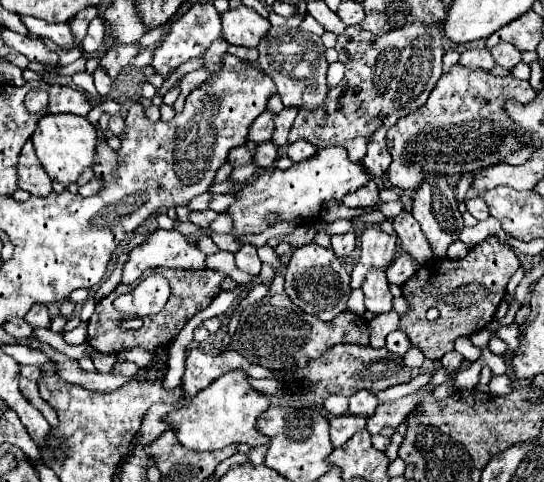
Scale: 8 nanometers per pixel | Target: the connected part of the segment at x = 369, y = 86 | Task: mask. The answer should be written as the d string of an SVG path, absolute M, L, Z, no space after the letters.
M413 21L381 37L353 25L339 35L335 49L345 65L345 77L329 91L323 107L309 113L307 109L299 111L289 143L305 139L315 147L343 145L351 161L361 161L373 131L379 125L391 127L397 119L419 109L443 75L443 21Z

